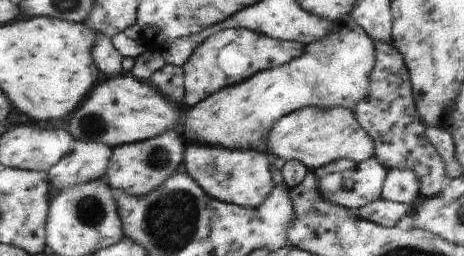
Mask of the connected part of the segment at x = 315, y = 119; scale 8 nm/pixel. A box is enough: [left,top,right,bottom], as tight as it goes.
[265,107,375,171]

